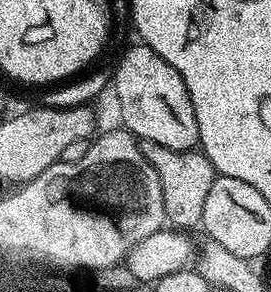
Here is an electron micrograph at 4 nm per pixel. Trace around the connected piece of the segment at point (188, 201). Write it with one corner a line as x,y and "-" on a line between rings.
140,141
139,146
145,159
149,159
153,171
157,171
166,224
179,231
198,230
205,215
205,198
209,196
209,187
213,187
217,176
213,163
202,151
195,149
173,151
152,141

